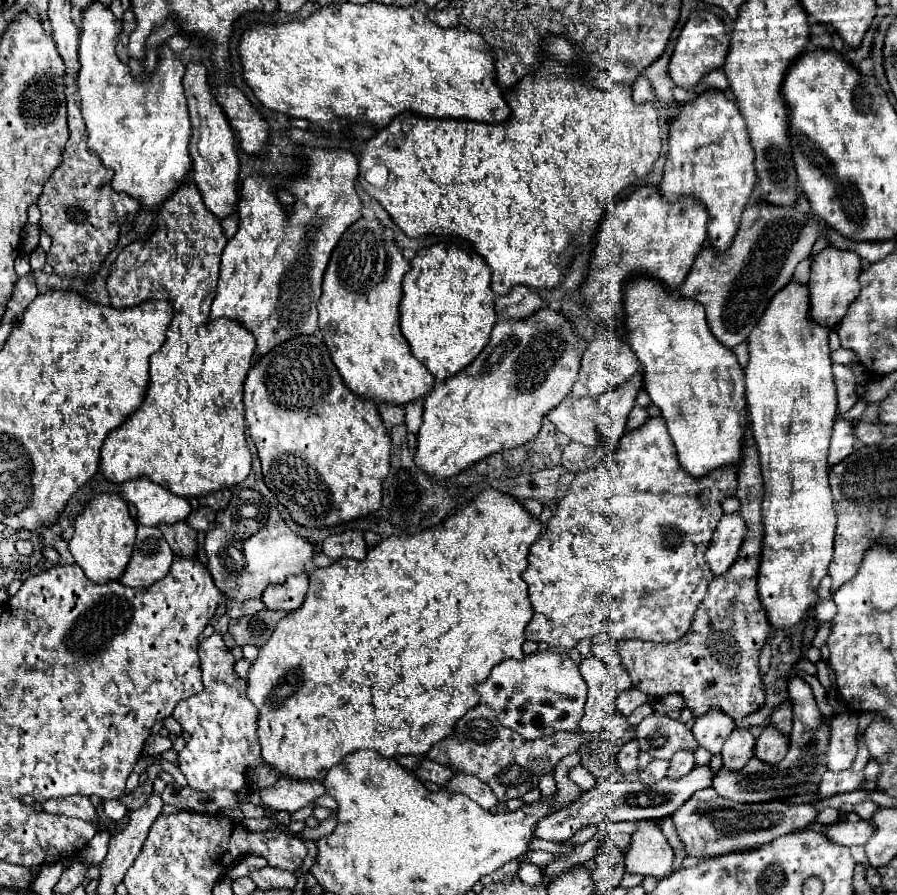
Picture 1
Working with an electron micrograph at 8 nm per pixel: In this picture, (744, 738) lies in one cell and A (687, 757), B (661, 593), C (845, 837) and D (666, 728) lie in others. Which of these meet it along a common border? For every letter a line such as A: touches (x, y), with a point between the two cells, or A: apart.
A: apart
B: apart
C: apart
D: apart

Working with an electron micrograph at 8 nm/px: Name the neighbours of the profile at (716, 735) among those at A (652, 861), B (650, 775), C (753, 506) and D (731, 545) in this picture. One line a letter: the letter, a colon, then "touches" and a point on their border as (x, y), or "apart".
A: apart
B: apart
C: touches (719, 709)
D: apart

